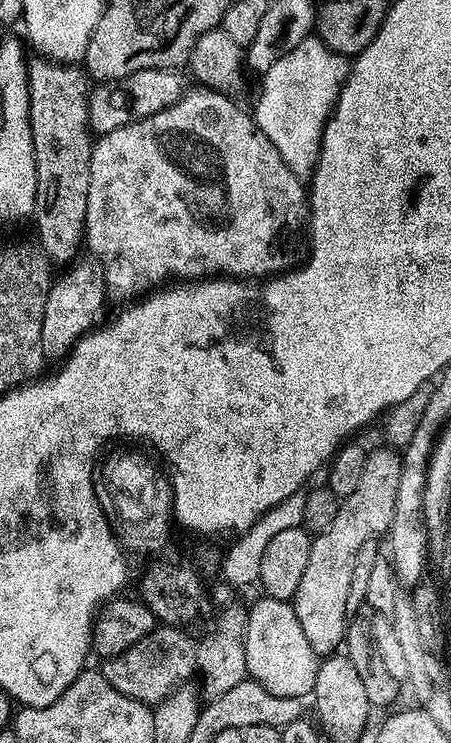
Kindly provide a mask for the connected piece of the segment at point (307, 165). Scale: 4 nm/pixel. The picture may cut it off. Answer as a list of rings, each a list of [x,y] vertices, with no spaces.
[[[309,38],[298,42],[298,46],[290,50],[290,54],[282,54],[282,58],[278,58],[278,62],[270,66],[270,70],[262,73],[261,80],[264,81],[260,84],[260,93],[256,96],[256,112],[254,111],[256,126],[262,134],[266,134],[266,138],[270,138],[274,150],[278,150],[278,154],[282,156],[282,162],[286,162],[286,166],[290,166],[296,176],[311,177],[312,171],[316,169],[324,124],[340,96],[340,85],[348,77],[349,67],[349,61],[345,57],[331,52],[318,38]]]

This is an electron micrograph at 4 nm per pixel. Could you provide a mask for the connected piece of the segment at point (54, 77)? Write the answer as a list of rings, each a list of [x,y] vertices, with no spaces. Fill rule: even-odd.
[[[39,54],[33,57],[28,60],[30,134],[34,142],[34,174],[36,175],[34,210],[31,219],[36,220],[35,239],[49,261],[53,265],[68,266],[77,259],[76,251],[84,244],[86,198],[90,194],[90,158],[94,143],[88,122],[90,80],[85,69],[76,64],[60,64],[57,60],[50,60],[47,56]]]

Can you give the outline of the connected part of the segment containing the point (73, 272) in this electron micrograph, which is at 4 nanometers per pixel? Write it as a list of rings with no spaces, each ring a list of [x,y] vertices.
[[[87,259],[65,267],[61,271],[64,273],[49,283],[42,310],[42,350],[45,357],[66,356],[73,344],[101,319],[100,311],[104,308],[104,300],[106,301],[104,270],[95,259]]]

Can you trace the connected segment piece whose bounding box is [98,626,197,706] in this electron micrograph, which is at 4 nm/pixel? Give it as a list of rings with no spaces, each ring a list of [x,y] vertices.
[[[164,626],[159,629],[159,632],[160,640],[152,640],[153,638],[138,640],[125,650],[105,659],[103,661],[105,664],[99,665],[98,668],[106,678],[106,682],[114,686],[114,690],[122,690],[122,694],[141,700],[143,704],[149,706],[159,704],[172,691],[181,681],[180,674],[184,673],[186,668],[190,666],[192,668],[196,658],[197,645],[194,640],[192,644],[191,638],[184,633],[187,631],[173,631],[171,627]]]

